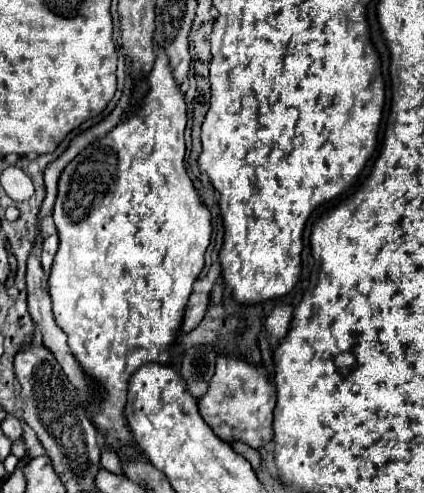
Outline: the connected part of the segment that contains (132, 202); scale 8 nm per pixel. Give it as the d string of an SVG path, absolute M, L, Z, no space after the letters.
M156 46L156 62L152 66L152 70L146 74L146 84L148 84L148 92L144 94L142 102L136 104L136 110L132 110L132 114L128 114L120 124L116 124L104 138L94 140L90 146L86 146L60 174L58 180L58 198L54 204L54 224L58 228L58 236L60 236L60 248L56 252L54 264L52 264L52 272L50 272L50 280L48 280L48 290L50 290L50 298L52 298L52 312L54 312L54 320L56 324L66 332L68 336L68 346L72 348L76 360L80 366L84 366L84 372L100 382L106 390L104 400L94 402L92 404L92 420L96 424L96 428L106 436L106 444L114 450L118 446L130 444L134 442L130 430L124 424L124 404L126 404L126 386L128 386L128 378L146 362L170 362L170 344L176 338L176 328L180 328L180 316L184 316L184 304L188 302L188 296L192 292L192 284L198 278L200 270L204 268L204 252L210 244L210 212L206 210L206 206L200 202L192 180L188 178L186 170L184 170L184 128L186 128L186 102L184 102L184 92L180 90L178 82L174 80L170 66L168 66L168 56L164 52L162 46Z

